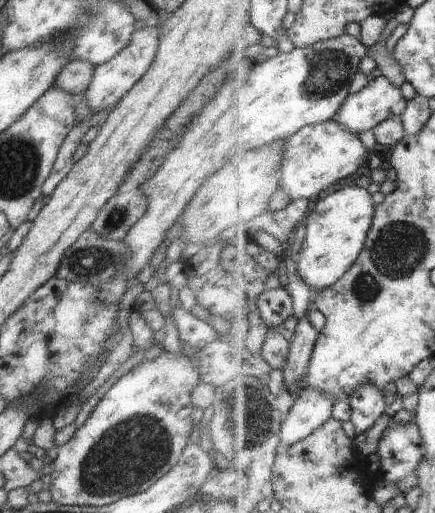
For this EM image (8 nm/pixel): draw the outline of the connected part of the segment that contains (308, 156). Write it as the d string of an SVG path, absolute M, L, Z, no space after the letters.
M336 118L327 123L304 127L298 134L288 138L287 146L281 189L288 191L293 200L318 196L338 182L352 178L374 153L366 148L360 133L345 127Z

